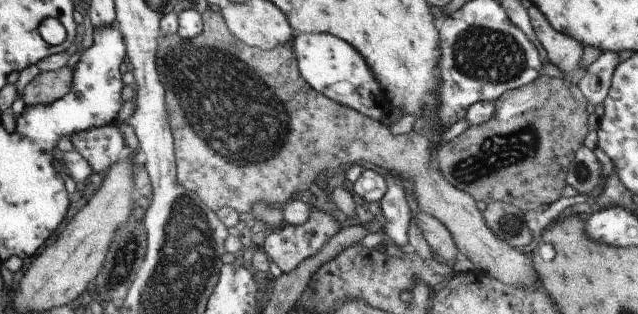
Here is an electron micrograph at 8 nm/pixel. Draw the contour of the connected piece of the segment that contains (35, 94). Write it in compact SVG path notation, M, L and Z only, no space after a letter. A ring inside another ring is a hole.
M72 65L60 71L40 72L27 85L23 85L22 99L27 107L50 105L62 99L72 84Z

